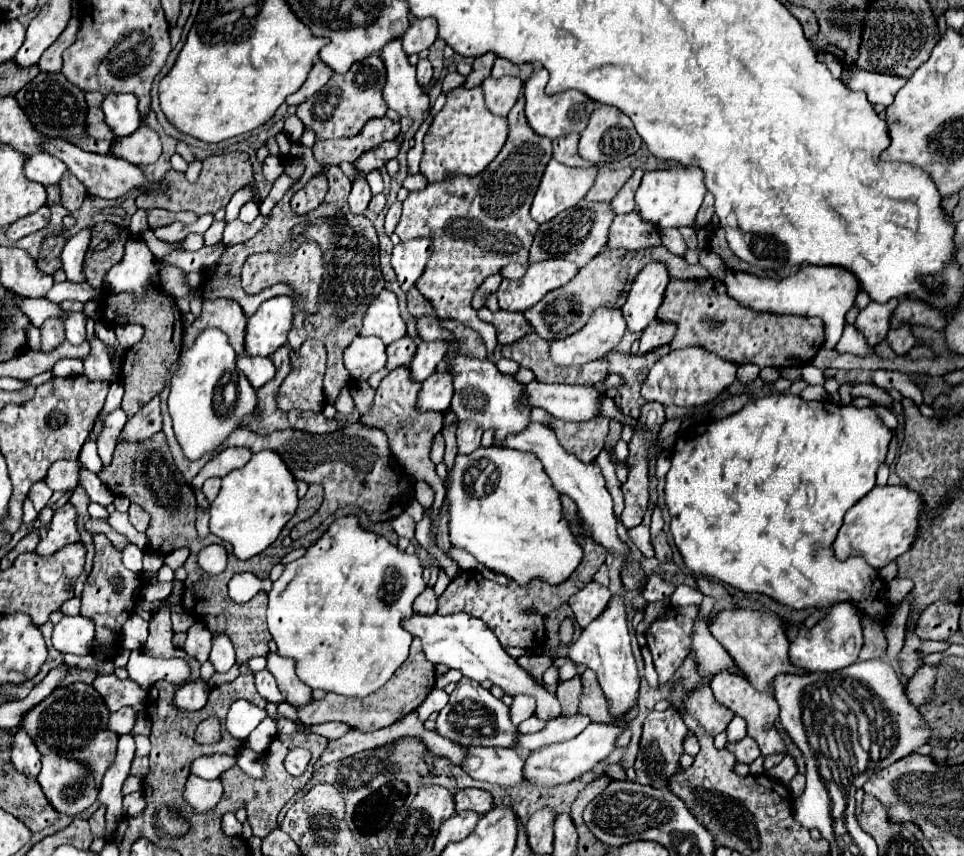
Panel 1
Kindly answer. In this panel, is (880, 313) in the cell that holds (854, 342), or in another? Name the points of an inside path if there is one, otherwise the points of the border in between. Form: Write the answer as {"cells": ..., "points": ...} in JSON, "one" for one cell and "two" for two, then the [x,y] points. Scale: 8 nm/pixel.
{"cells":"two","points":[[854,325],[855,328],[859,332],[861,332],[861,334],[863,334],[865,340],[867,341],[867,344],[870,347],[874,347]]}

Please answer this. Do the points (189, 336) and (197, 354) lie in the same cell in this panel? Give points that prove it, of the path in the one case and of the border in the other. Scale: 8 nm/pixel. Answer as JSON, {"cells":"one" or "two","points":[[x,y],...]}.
{"cells":"two","points":[[184,345],[192,346],[195,338],[203,330],[215,327],[222,330],[228,336],[229,342],[238,357]]}

